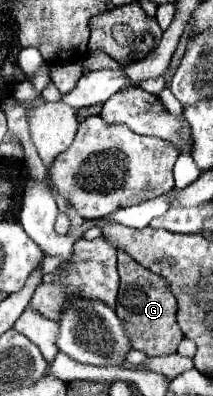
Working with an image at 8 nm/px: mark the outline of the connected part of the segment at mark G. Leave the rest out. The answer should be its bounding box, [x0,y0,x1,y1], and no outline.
[114,250,182,356]

